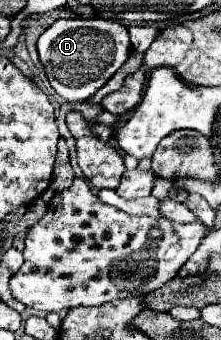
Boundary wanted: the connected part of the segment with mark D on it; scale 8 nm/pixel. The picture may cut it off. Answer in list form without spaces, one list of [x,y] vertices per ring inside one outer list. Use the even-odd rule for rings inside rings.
[[[104,18],[56,20],[38,38],[38,56],[52,88],[68,102],[84,102],[126,62],[130,38],[126,26]]]

